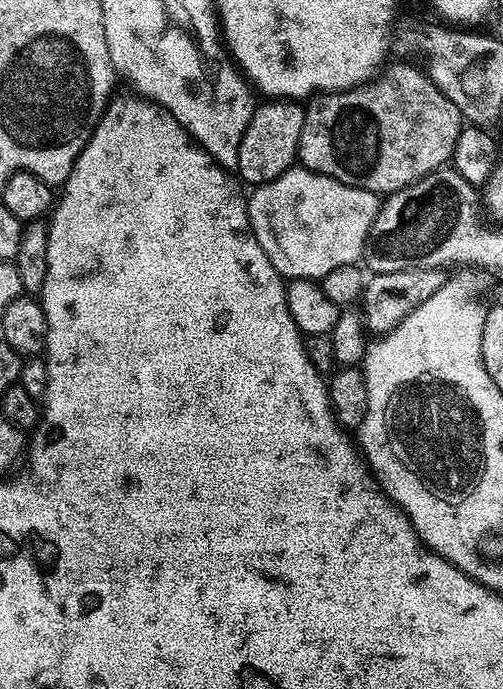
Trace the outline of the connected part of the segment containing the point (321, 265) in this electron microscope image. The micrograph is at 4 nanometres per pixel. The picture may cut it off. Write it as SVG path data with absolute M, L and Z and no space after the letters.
M303 166L287 168L278 178L255 185L251 192L247 202L252 233L258 238L258 246L262 246L270 258L274 270L288 280L320 282L330 270L357 263L364 255L368 232L382 203L381 197L375 192L343 184L332 176Z

